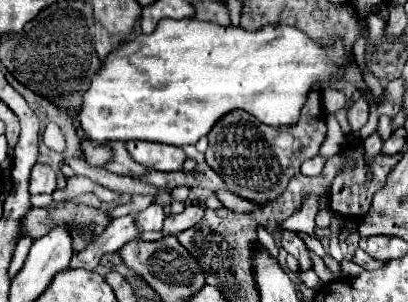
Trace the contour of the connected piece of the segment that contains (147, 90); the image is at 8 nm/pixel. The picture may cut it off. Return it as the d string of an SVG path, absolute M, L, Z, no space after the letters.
M166 18L158 22L152 34L140 34L106 56L100 70L94 74L92 86L82 96L82 106L76 118L80 130L92 142L150 140L172 146L196 144L210 132L220 116L236 108L254 114L268 126L286 126L298 120L302 102L306 102L312 84L320 86L322 82L336 80L344 64L346 58L340 38L336 38L334 48L326 50L300 30L288 26L268 26L260 32L246 32L242 28L200 22L194 18Z

